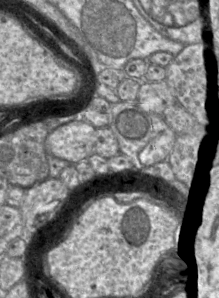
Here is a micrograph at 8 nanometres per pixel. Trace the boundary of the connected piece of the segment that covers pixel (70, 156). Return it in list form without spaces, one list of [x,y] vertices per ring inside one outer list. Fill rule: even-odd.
[[[75,120],[55,128],[45,140],[48,154],[78,163],[94,153],[96,128],[84,120]]]

